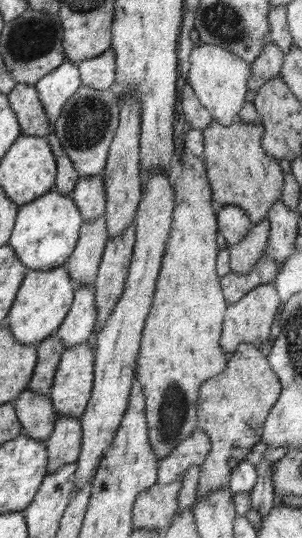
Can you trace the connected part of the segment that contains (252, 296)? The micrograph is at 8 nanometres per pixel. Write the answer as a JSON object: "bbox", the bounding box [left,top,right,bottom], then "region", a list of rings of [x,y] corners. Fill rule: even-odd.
{"bbox":[220,284,282,354],"region":[[[272,284],[261,285],[249,291],[237,303],[228,304],[225,310],[220,344],[225,352],[232,354],[242,343],[250,343],[254,346],[269,341],[271,325],[276,321],[276,313],[281,309],[282,299]]]}

